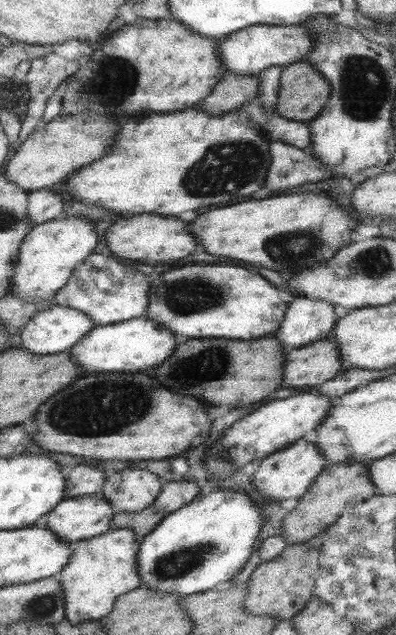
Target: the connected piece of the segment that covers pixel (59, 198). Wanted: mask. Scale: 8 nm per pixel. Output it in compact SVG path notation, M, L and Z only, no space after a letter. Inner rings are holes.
M49 188L39 189L29 193L30 229L53 220L65 220L65 201L63 195L53 193Z

